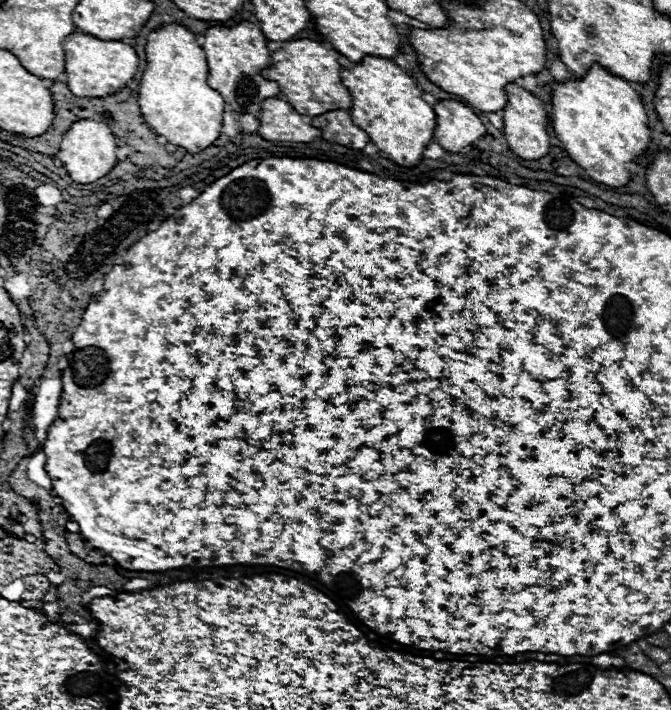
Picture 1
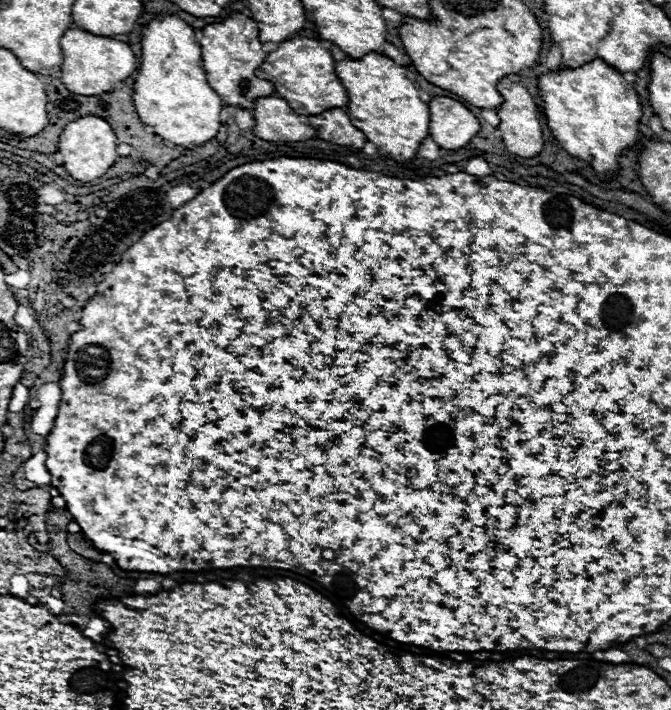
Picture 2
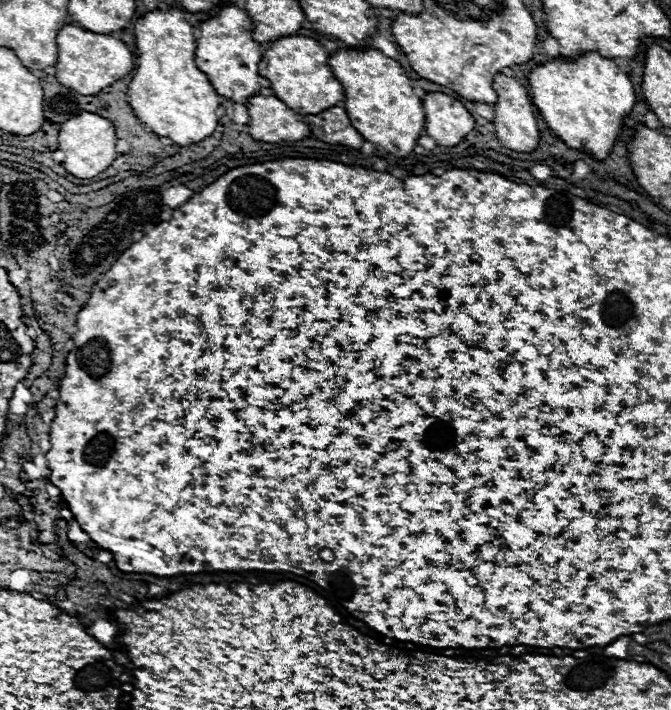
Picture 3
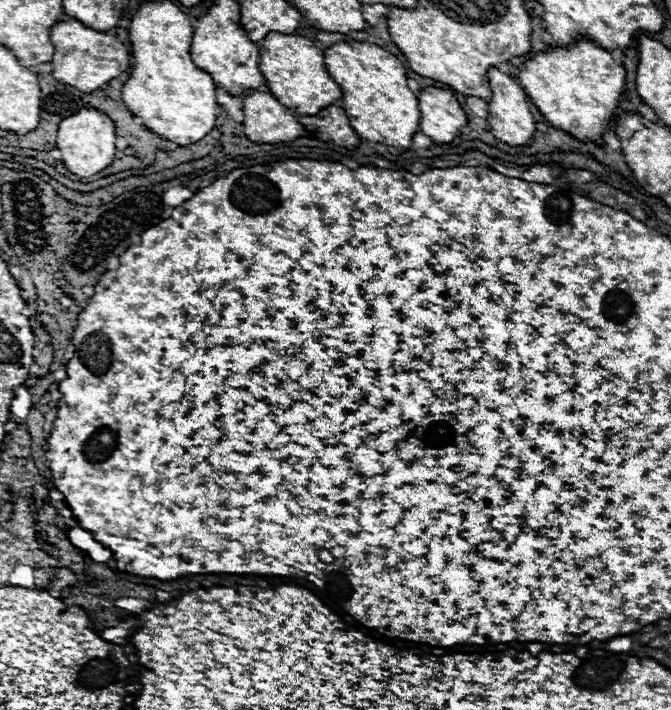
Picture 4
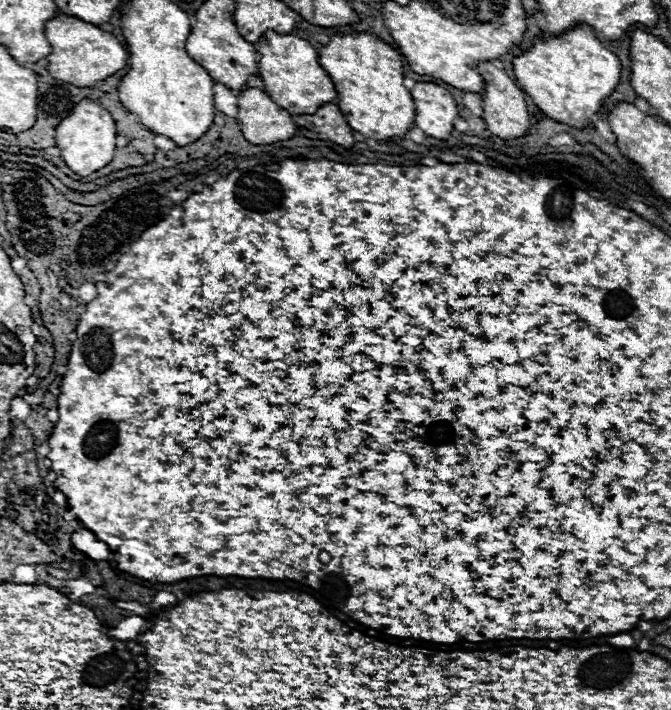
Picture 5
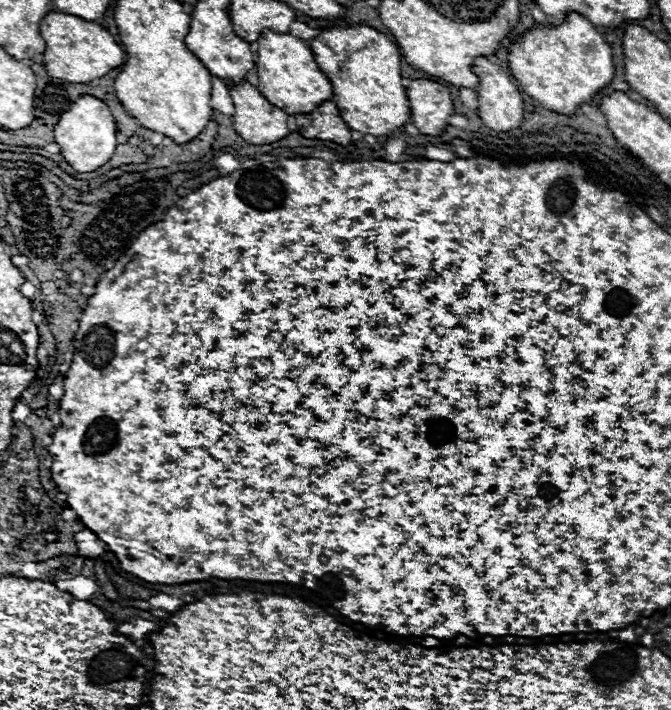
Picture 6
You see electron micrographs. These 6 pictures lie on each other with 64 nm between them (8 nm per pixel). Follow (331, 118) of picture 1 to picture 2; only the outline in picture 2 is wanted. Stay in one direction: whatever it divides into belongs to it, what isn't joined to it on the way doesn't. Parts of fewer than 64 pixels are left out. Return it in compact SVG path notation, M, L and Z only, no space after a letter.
M332 108L318 116L310 116L310 126L316 130L318 138L332 144L362 148L368 142L364 132L352 126L348 112L342 108Z

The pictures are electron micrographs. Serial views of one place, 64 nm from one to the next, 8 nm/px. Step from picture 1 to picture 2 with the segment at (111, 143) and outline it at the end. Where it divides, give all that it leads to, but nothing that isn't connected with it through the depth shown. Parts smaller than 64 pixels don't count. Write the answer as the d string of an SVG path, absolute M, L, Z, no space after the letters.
M82 116L64 128L64 132L60 136L58 152L64 158L64 168L68 170L68 174L74 180L90 182L102 174L106 174L106 170L110 170L114 166L114 162L118 158L116 146L118 146L118 140L106 120L96 118L96 116Z

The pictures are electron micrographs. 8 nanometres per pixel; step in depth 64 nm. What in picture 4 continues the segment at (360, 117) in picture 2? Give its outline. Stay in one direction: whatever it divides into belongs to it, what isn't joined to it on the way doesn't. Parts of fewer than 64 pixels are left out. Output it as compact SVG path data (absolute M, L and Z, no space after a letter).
M338 42L324 52L324 64L336 84L342 88L342 108L360 138L386 144L398 152L412 146L412 136L420 130L418 98L408 88L402 62L388 50L368 42Z

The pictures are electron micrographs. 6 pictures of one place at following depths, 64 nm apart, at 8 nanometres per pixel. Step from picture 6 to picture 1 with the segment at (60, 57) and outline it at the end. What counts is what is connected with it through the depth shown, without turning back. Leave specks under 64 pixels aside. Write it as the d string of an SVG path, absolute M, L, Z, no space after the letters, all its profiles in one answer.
M74 32L64 40L64 52L66 52L66 84L68 88L82 98L102 98L116 94L130 82L140 66L138 54L132 46L118 42L118 40L98 40L90 34L78 34Z

